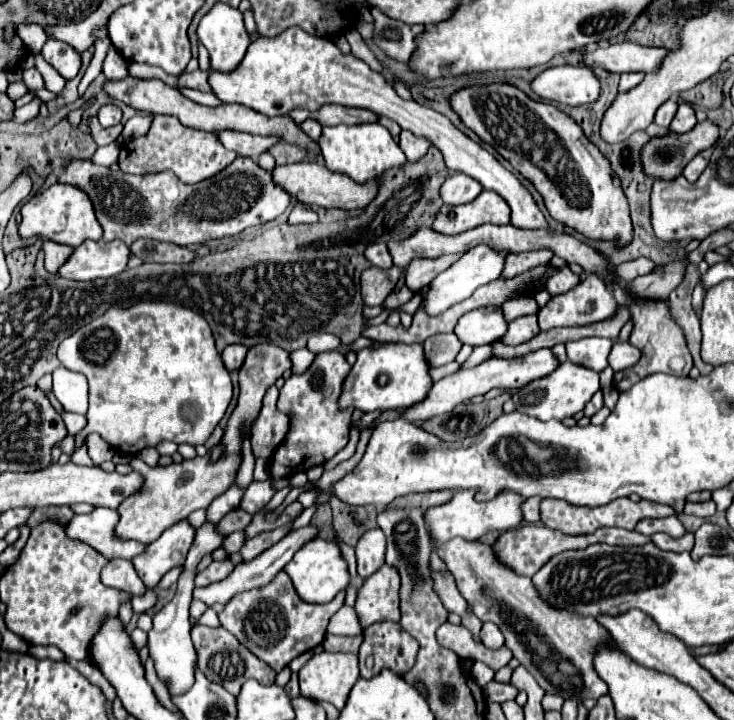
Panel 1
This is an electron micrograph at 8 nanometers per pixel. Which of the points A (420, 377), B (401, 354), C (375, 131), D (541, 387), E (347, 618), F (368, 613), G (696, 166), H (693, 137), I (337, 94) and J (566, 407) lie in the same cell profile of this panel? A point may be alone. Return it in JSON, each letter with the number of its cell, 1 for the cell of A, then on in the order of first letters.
{"A":1,"B":1,"C":2,"D":3,"E":4,"F":5,"G":6,"H":7,"I":8,"J":3}

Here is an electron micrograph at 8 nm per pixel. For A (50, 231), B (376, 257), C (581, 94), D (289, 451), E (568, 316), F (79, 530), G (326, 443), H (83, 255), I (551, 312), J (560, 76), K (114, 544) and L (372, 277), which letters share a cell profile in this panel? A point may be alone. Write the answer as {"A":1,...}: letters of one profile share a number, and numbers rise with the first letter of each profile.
{"A":1,"B":2,"C":3,"D":4,"E":5,"F":6,"G":4,"H":7,"I":5,"J":3,"K":6,"L":8}

